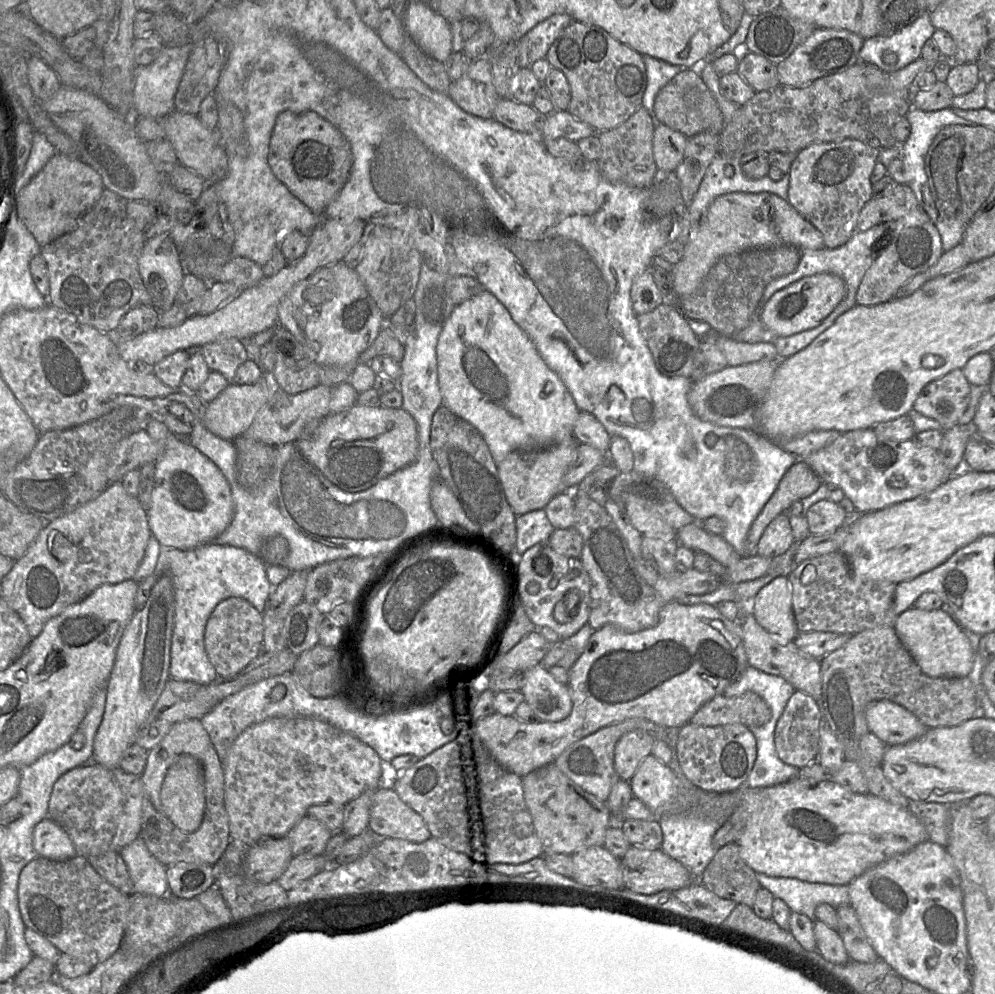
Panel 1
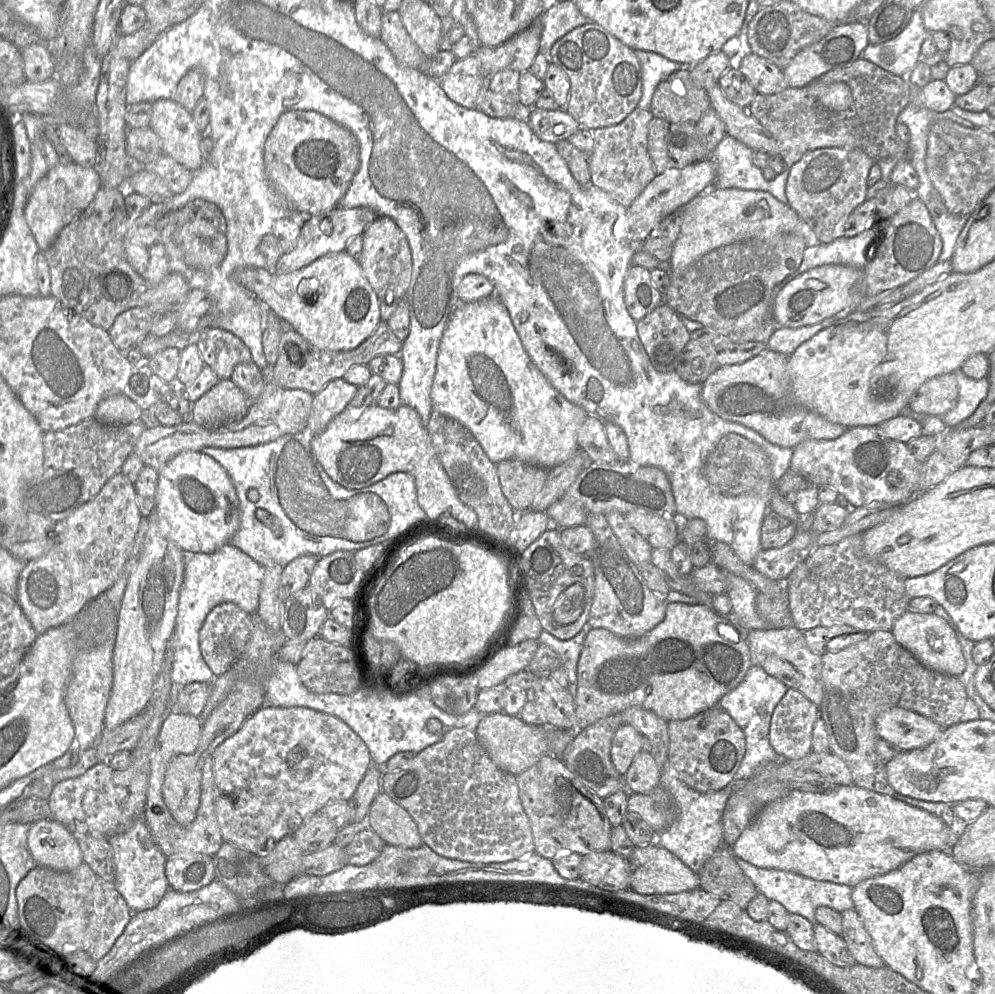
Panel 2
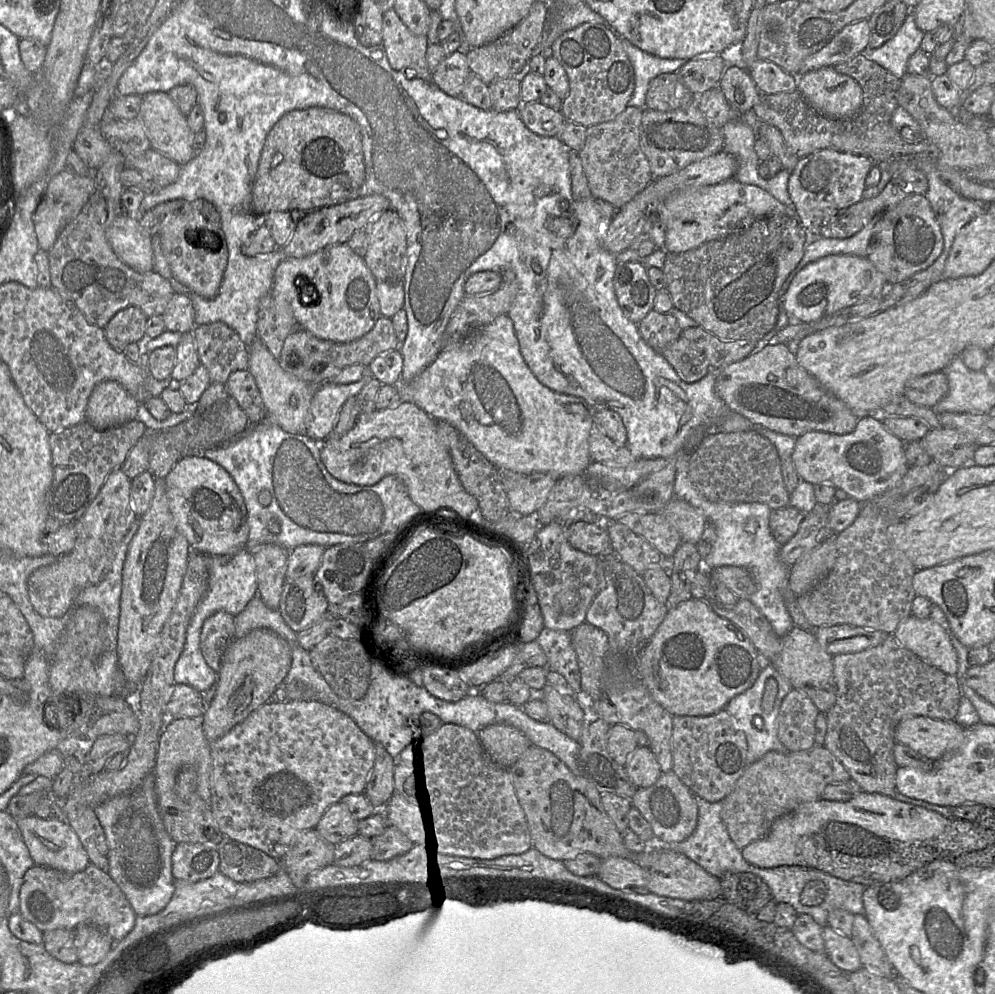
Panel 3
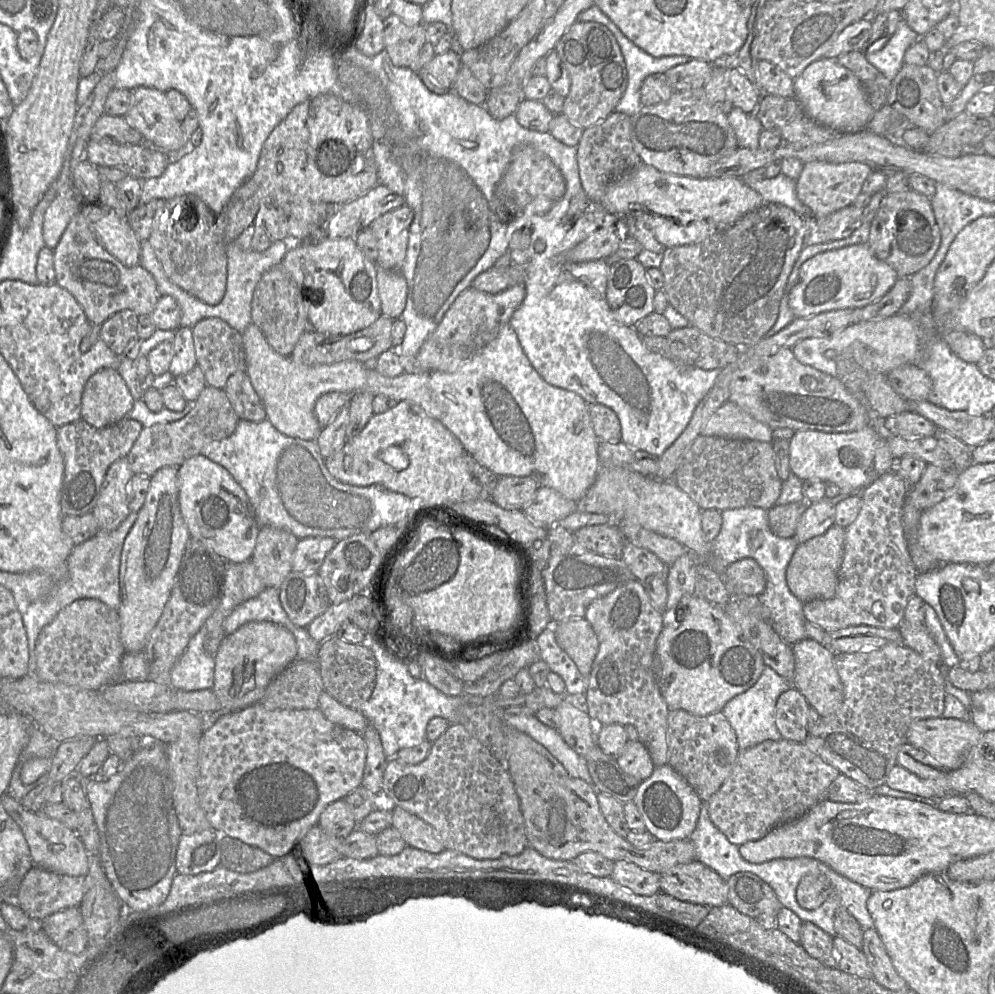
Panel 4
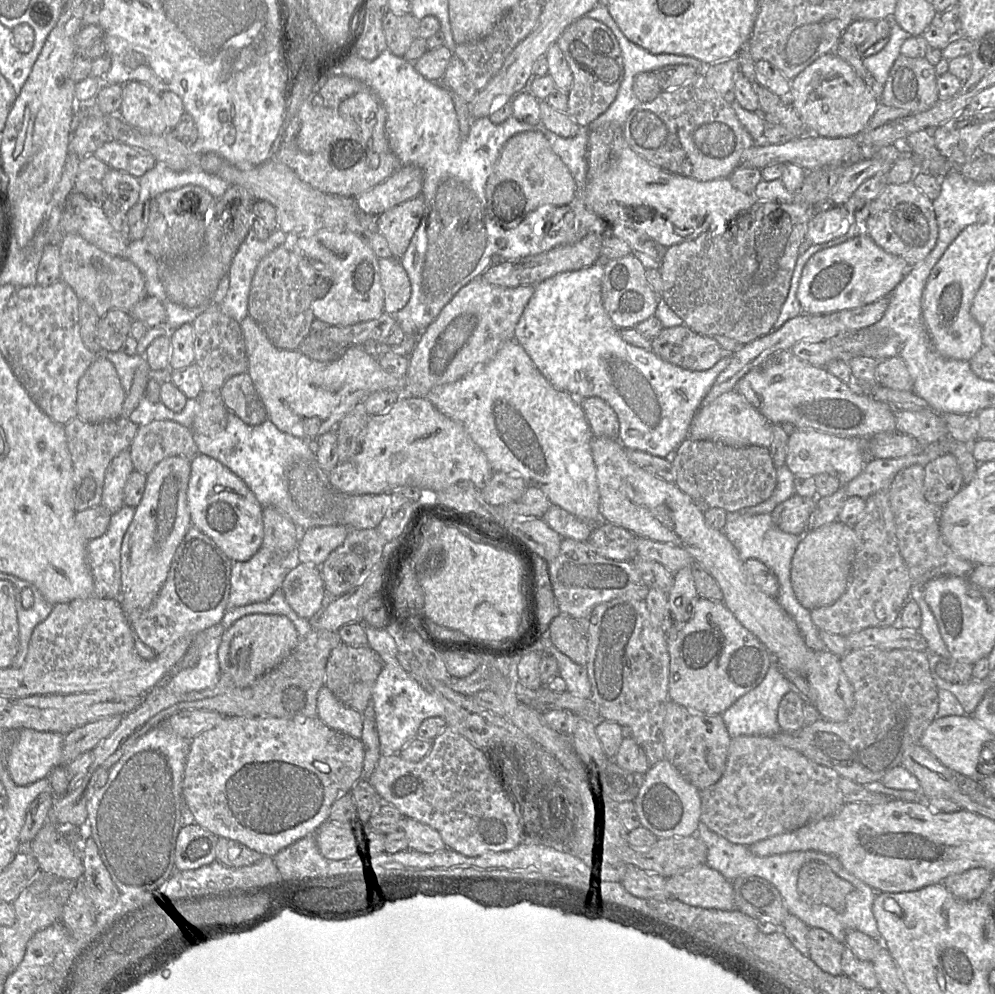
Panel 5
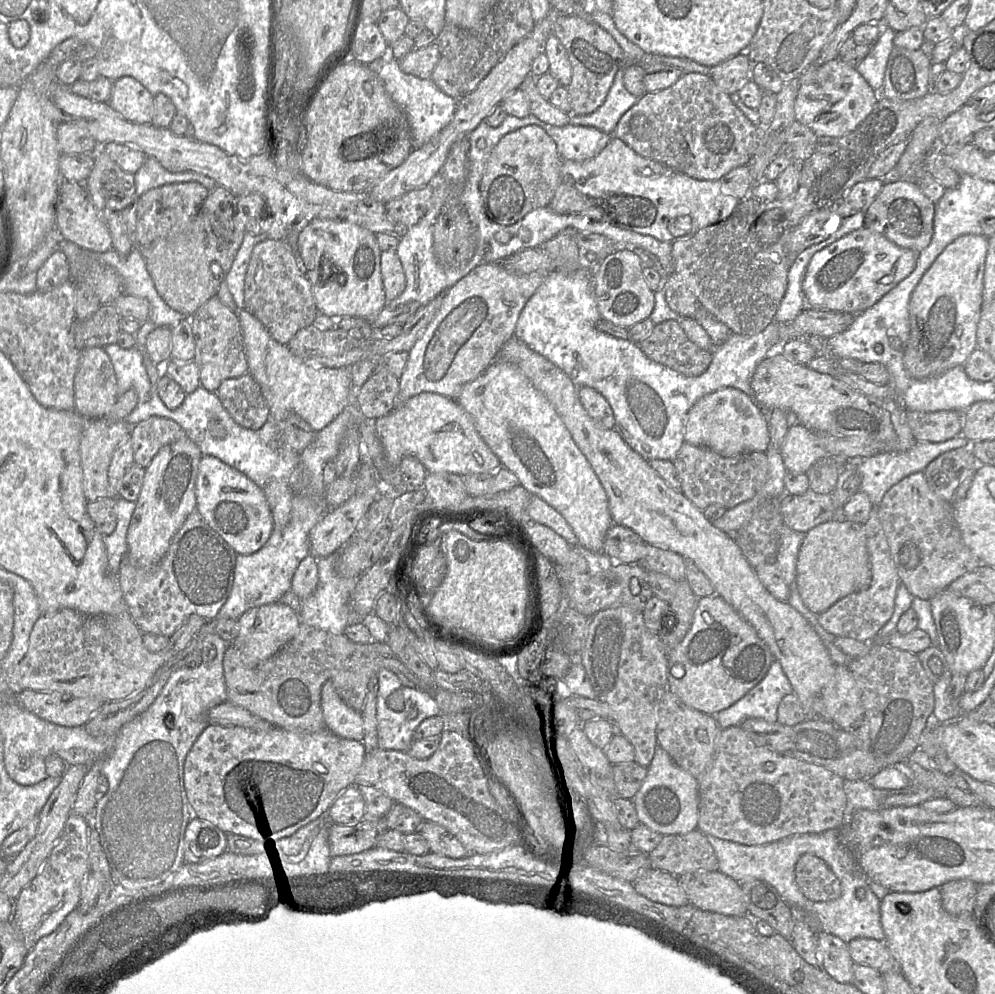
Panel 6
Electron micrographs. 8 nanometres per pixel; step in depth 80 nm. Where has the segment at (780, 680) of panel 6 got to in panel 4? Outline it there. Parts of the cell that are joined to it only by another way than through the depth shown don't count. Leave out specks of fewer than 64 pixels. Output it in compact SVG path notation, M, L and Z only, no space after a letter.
M765 665L763 672L753 686L726 703L721 711L736 733L740 752L765 740L782 739L776 726L776 703L779 696L790 686L792 685L771 667Z

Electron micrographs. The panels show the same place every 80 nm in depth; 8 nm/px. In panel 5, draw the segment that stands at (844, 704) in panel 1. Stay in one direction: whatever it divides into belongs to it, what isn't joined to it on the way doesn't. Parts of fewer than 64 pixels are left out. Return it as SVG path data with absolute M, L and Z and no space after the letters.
M864 648L840 657L841 667L853 687L854 708L843 722L819 718L795 732L780 731L774 737L781 745L794 749L810 760L834 769L841 777L858 784L881 781L892 768L901 765L904 751L919 744L926 727L936 719L939 707L938 687L932 677L926 651Z

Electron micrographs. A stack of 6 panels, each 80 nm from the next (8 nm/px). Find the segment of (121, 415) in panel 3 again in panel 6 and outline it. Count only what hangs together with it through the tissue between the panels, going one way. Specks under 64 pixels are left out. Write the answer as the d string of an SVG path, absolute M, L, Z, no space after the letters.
M104 348L82 350L74 378L74 410L85 419L106 418L118 397L114 368Z

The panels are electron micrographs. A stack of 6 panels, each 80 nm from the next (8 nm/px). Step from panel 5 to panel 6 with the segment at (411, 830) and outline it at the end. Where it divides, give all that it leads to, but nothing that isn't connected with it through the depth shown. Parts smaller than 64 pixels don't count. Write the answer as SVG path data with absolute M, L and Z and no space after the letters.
M424 820L418 832L429 845L429 852L436 852L451 858L462 858L468 851L462 843L443 826Z

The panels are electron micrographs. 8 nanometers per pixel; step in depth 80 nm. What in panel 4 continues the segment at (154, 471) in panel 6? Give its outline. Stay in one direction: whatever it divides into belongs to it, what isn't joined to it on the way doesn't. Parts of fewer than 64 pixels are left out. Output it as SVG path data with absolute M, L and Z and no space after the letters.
M178 467L161 468L151 477L145 502L137 513L137 520L125 539L120 564L121 604L119 614L121 640L126 653L144 651L147 639L170 597L182 557L190 542L191 536L181 514L178 497Z

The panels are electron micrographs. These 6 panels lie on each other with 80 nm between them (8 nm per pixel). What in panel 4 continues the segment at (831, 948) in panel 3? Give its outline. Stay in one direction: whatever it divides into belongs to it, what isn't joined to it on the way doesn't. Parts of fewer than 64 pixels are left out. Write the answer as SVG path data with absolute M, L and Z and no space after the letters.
M839 935L833 937L837 968L861 978L873 978L867 958L861 949L852 945Z

